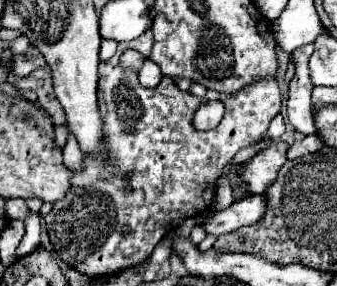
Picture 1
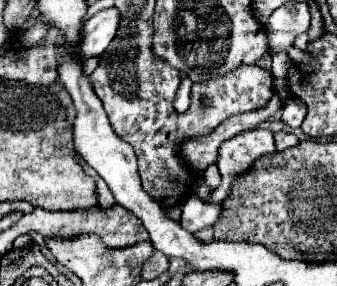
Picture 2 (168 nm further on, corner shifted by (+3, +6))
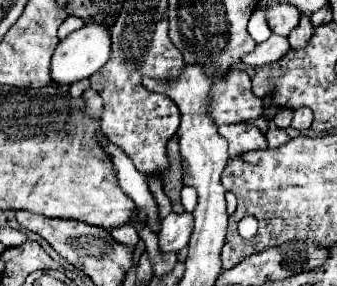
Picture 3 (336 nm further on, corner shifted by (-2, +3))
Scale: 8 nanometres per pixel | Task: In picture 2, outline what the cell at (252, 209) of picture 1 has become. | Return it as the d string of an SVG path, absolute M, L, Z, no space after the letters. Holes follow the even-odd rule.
M192 195L182 205L182 217L180 217L178 223L184 229L188 229L190 233L196 233L196 231L200 231L204 227L212 227L218 221L220 213L222 213L222 207L220 205L204 203L196 195Z

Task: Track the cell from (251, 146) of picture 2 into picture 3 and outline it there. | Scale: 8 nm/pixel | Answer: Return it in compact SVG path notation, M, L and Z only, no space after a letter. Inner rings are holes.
M251 122L245 124L233 124L233 126L221 126L219 134L229 142L229 158L241 156L251 150L263 150L267 148L265 134L253 126Z

